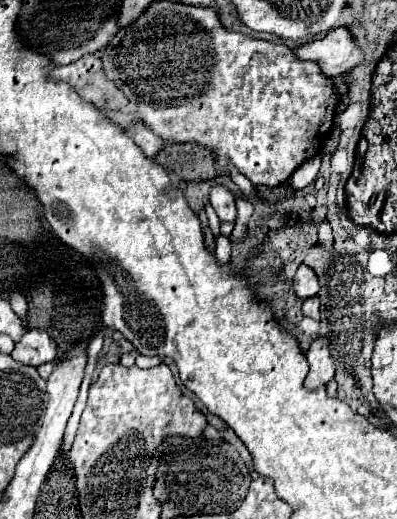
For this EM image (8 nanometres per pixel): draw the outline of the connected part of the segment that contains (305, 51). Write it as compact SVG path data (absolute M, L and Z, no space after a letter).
M345 26L331 30L323 38L303 44L301 48L295 50L295 54L299 54L301 60L317 62L321 70L331 78L351 72L365 58L351 30Z

